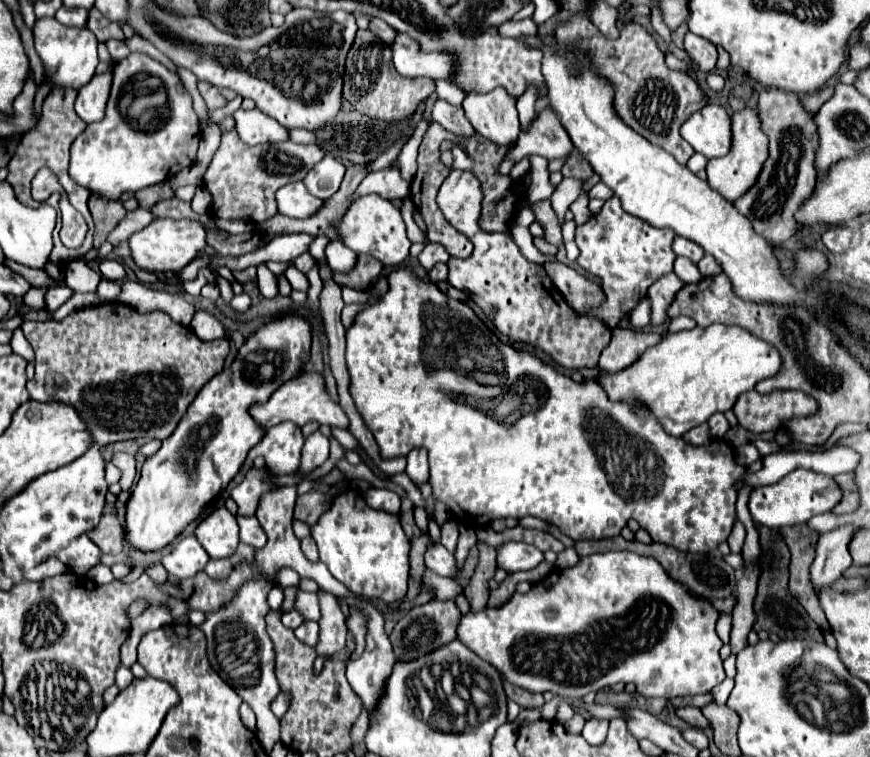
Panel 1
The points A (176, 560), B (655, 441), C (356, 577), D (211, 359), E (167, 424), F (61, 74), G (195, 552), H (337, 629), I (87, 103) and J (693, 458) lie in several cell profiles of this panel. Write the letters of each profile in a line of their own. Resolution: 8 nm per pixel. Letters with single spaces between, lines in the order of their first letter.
A G
B J
C
D E
F
H
I

